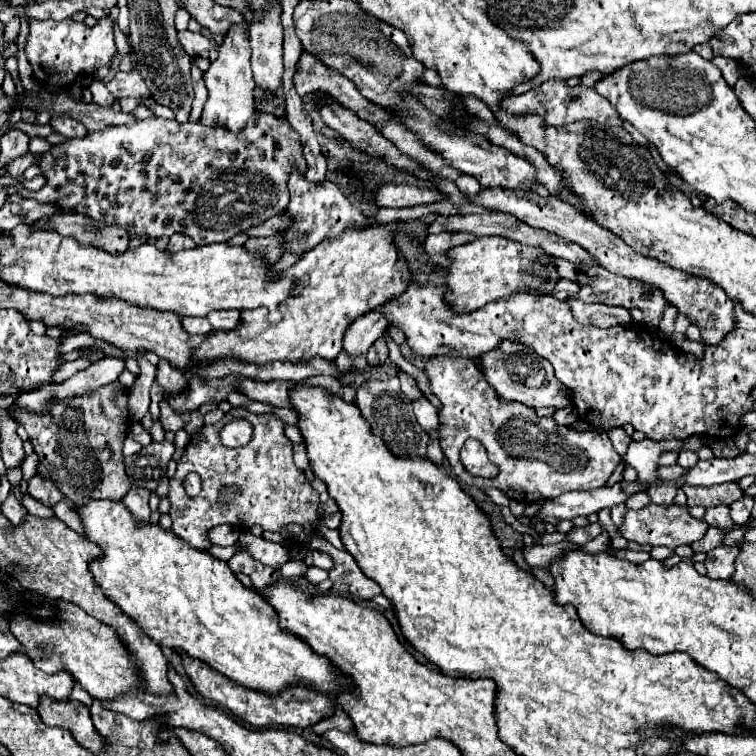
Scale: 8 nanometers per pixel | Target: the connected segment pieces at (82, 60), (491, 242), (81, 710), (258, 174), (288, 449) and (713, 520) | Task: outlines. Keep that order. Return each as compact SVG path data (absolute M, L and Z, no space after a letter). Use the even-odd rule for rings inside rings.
M104 16L92 28L88 28L84 22L74 22L72 18L62 22L30 20L30 34L26 38L24 52L42 88L68 88L80 74L96 72L116 54L114 18Z
M500 236L474 238L468 244L452 248L448 256L452 258L452 266L448 274L450 292L446 302L454 312L472 312L492 300L510 296L520 290L532 294L548 294L548 280L560 280L556 266L550 262L550 256L542 252L542 248L524 246Z
M40 700L40 708L36 708L38 716L44 720L48 726L58 726L58 728L68 728L74 736L74 740L86 748L88 752L98 754L104 746L104 740L96 732L88 706L78 704L78 702L60 702L56 704L54 700Z
M256 112L244 126L244 132L238 134L226 128L208 128L202 122L182 124L152 116L126 126L88 132L84 138L64 140L48 152L38 154L34 164L40 166L46 178L46 184L34 194L34 200L56 204L66 214L80 212L94 220L94 230L104 222L108 226L126 228L130 238L170 238L176 232L184 232L192 236L198 246L228 242L236 234L282 214L284 208L288 208L288 172L300 168L300 174L306 174L308 170L298 132L286 118L268 112Z
M232 408L220 422L198 430L178 460L176 474L170 478L170 518L172 532L198 550L210 550L208 532L214 526L230 524L242 532L252 526L276 530L290 538L284 530L290 522L302 524L310 532L312 520L318 520L318 492L310 486L304 472L292 460L292 442L284 436L284 422L274 414L252 414L244 408ZM234 418L244 418L252 424L252 440L240 448L226 448L220 440L220 430ZM196 472L202 480L198 496L190 498L182 486L184 478Z
M712 506L712 508L706 508L704 520L706 520L710 526L722 528L724 532L734 524L734 522L730 520L730 508L728 508L728 506Z

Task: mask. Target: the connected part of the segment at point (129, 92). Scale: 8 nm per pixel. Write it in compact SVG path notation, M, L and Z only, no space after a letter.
M118 72L112 82L106 84L106 88L110 90L110 94L114 98L126 98L126 96L132 96L132 98L146 98L150 96L150 90L146 88L146 82L142 80L142 76L138 72Z

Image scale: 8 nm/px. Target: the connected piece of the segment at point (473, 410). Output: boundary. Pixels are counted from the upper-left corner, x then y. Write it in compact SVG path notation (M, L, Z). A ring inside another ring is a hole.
M434 356L426 362L430 388L434 396L440 400L440 446L444 456L448 458L452 472L466 484L472 484L476 488L498 488L502 490L510 500L518 500L522 504L534 504L534 502L546 502L552 500L564 492L570 490L594 490L606 484L614 468L622 462L620 454L612 448L612 442L604 430L586 430L586 432L574 432L568 426L558 426L554 418L540 418L536 412L524 404L512 404L512 402L500 402L496 398L496 392L488 386L480 370L472 360L462 358L448 358L448 356ZM468 438L476 438L484 444L490 460L500 468L500 474L494 480L478 478L466 472L458 458L458 450L464 446Z

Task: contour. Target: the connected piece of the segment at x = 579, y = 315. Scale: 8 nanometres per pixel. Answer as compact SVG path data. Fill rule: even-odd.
M578 298L566 300L570 306L572 316L580 326L596 326L596 328L610 328L618 324L628 324L630 314L626 308L620 306L606 306L606 304L584 304Z

